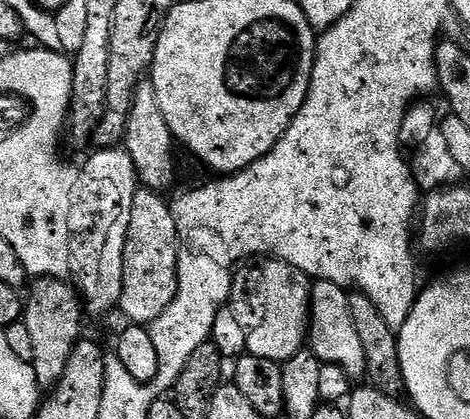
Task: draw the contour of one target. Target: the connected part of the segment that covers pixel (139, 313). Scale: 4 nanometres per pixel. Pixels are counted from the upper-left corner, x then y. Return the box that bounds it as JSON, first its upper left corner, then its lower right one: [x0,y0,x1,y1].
[117,188,178,324]

